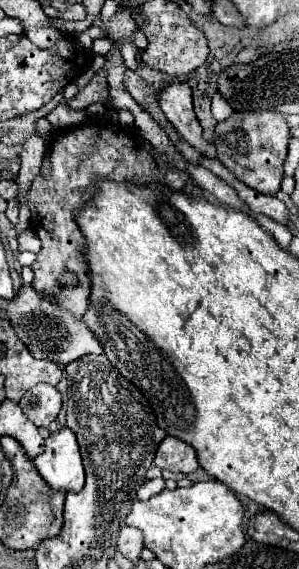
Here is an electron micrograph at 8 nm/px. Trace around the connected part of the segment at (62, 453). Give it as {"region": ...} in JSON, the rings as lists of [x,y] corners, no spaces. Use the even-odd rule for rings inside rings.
{"region":[[[64,426],[44,440],[44,452],[34,458],[42,478],[54,490],[80,492],[84,486],[84,464],[74,432]]]}

